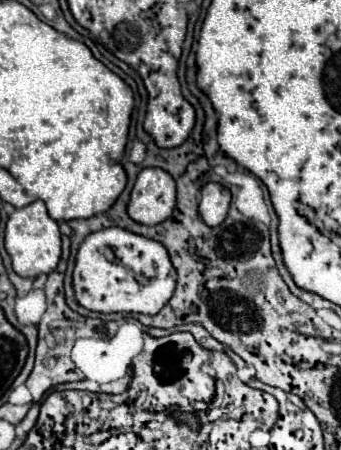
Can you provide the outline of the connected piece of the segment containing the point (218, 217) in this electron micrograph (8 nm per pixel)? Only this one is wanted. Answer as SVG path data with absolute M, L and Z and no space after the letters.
M207 183L201 191L199 215L205 219L209 227L217 227L227 217L227 209L231 203L231 191L221 183Z

